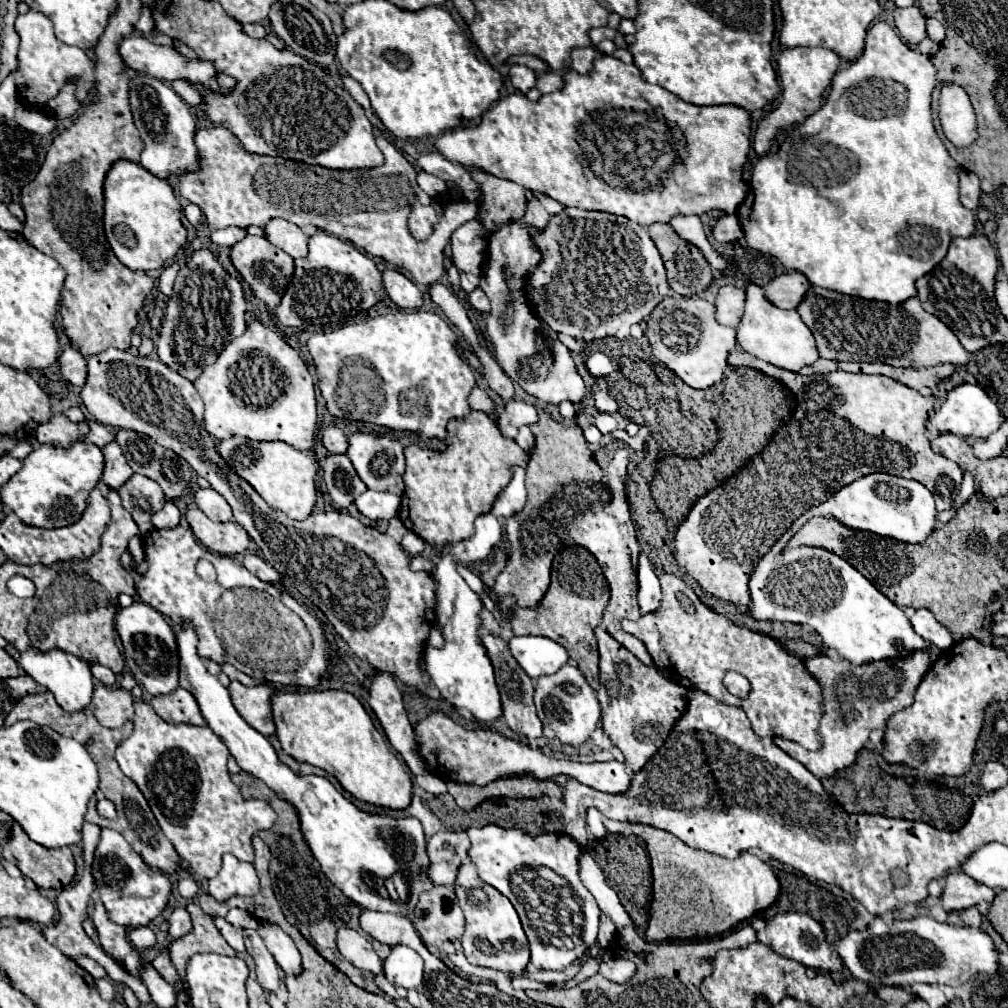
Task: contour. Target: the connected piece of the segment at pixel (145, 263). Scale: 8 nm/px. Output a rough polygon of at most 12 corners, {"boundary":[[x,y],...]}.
{"boundary":[[120,160],[104,184],[104,232],[134,272],[186,244],[168,180]]}

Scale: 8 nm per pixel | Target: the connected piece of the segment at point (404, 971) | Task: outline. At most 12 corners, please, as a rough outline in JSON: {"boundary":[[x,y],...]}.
{"boundary":[[398,944],[384,958],[384,976],[406,990],[422,986],[422,958]]}

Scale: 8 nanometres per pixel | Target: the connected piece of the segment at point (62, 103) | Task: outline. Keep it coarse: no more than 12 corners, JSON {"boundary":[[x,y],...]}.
{"boundary":[[74,80],[62,88],[48,108],[58,118],[80,112]]}

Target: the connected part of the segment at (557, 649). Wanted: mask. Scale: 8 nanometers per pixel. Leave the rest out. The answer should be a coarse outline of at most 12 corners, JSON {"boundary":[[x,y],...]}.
{"boundary":[[514,636],[530,678],[558,672],[568,652],[546,636]]}

